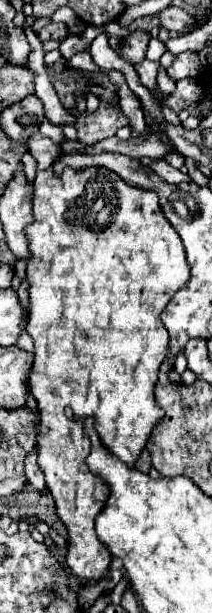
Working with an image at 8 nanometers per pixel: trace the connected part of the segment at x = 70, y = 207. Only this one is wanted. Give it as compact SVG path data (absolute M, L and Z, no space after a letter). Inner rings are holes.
M89 166L85 170L63 170L63 174L53 174L53 168L37 172L33 182L33 216L35 222L25 228L31 254L27 266L27 332L35 340L31 392L41 416L41 434L37 438L39 466L55 498L57 514L69 530L69 568L77 578L101 580L107 576L111 554L105 544L99 548L95 518L105 506L109 490L101 478L91 474L85 462L89 438L83 434L81 420L87 416L95 418L101 442L117 458L133 466L153 426L163 416L153 398L157 372L169 346L169 332L161 322L161 312L173 294L189 282L189 264L185 264L181 238L177 238L169 220L161 214L157 192L131 186L117 178L113 170ZM67 406L73 410L73 420L65 416Z

